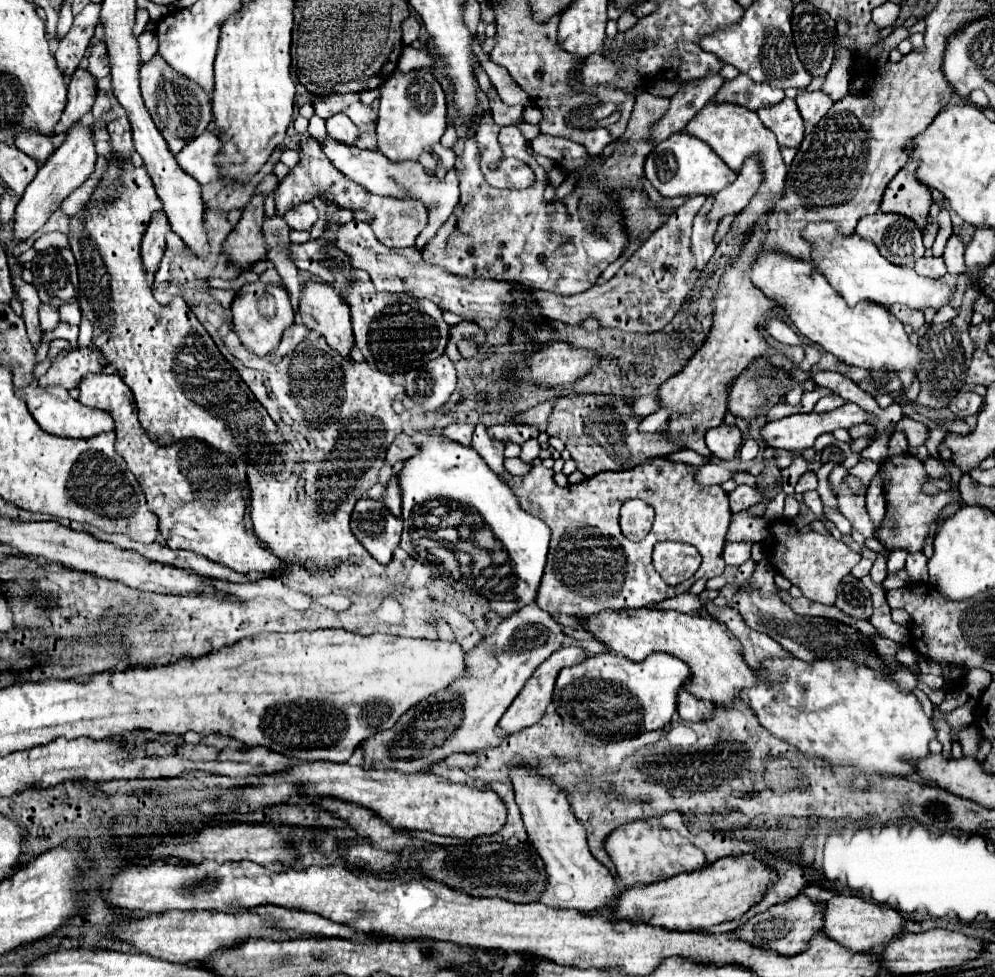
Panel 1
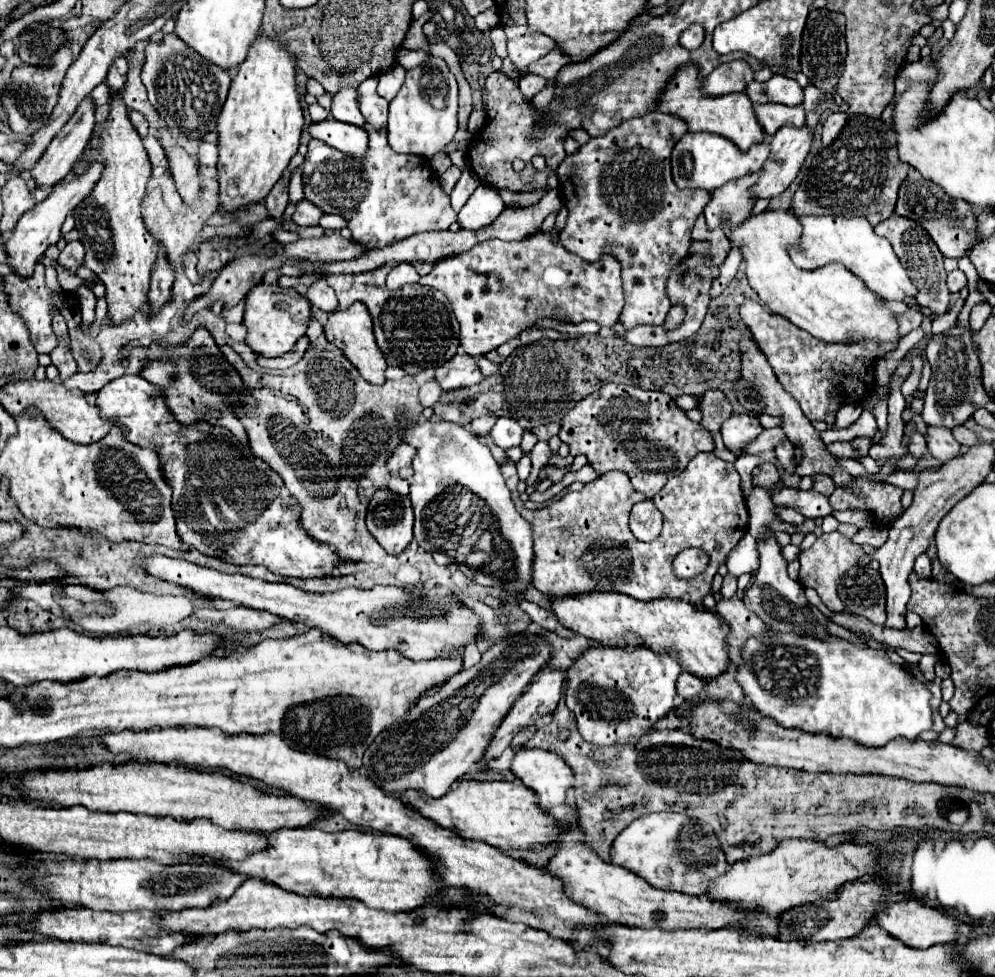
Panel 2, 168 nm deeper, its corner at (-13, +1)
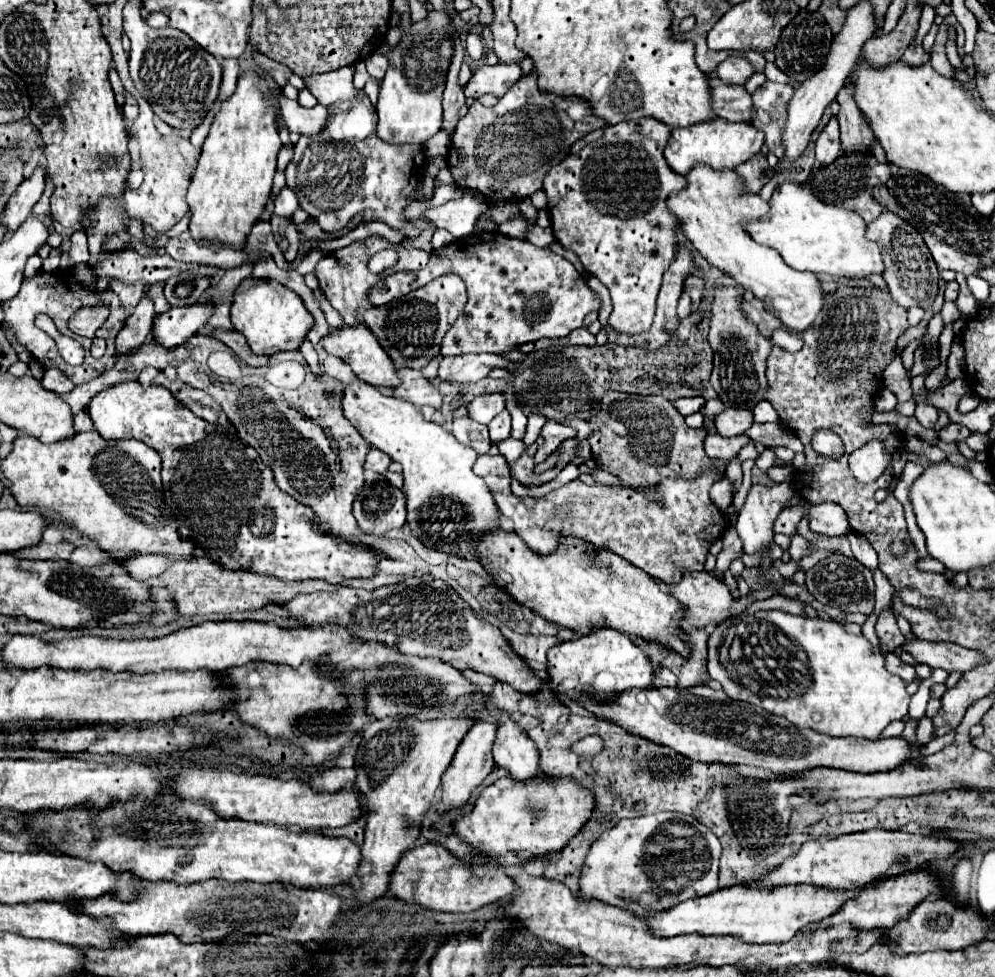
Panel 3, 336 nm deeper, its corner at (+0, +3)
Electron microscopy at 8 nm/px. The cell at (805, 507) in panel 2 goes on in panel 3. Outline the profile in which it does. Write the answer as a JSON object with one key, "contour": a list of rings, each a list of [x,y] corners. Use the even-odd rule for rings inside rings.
{"contour":[[[809,503],[809,527],[813,533],[825,537],[845,537],[851,533],[851,525],[847,513],[839,505],[811,505]]]}

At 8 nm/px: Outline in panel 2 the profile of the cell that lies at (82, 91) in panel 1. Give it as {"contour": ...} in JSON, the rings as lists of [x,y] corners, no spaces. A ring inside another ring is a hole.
{"contour":[[[86,97],[78,105],[78,109],[70,117],[70,121],[62,127],[62,131],[52,139],[50,147],[44,151],[40,161],[30,171],[30,175],[36,181],[36,187],[40,187],[40,185],[56,185],[56,181],[62,181],[62,177],[66,177],[72,171],[76,161],[80,161],[80,157],[82,157],[82,153],[84,153],[84,149],[86,149],[86,145],[90,141],[90,135],[94,131],[94,111],[96,111],[96,105],[94,105],[92,97]]]}

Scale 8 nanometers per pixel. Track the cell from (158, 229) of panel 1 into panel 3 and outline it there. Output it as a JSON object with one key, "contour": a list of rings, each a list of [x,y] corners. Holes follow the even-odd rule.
{"contour":[[[143,297],[135,307],[133,315],[125,321],[125,327],[115,337],[115,357],[129,355],[147,341],[147,335],[153,327],[153,303],[149,297]]]}

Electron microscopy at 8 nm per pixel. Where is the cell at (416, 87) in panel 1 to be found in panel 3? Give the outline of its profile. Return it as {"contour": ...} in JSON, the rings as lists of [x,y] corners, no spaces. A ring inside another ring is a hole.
{"contour":[[[431,9],[425,21],[417,21],[403,33],[395,47],[383,43],[375,53],[389,59],[387,73],[379,89],[377,109],[377,135],[391,145],[425,143],[439,133],[443,123],[441,95],[447,81],[447,71],[453,59],[453,35],[449,13],[445,9]]]}

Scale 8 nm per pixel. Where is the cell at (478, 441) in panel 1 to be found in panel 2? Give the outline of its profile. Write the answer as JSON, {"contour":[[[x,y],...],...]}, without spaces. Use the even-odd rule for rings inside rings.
{"contour":[[[500,417],[500,419],[496,421],[496,425],[492,427],[492,431],[490,431],[490,437],[492,437],[492,441],[494,441],[498,447],[502,447],[504,451],[508,451],[508,449],[520,445],[522,433],[524,433],[524,429],[522,429],[514,419],[510,419],[510,417]]]}

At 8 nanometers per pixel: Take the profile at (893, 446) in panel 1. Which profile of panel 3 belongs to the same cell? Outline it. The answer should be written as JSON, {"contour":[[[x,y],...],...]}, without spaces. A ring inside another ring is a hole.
{"contour":[[[949,423],[945,429],[941,429],[939,433],[939,439],[945,441],[945,443],[959,443],[963,439],[967,439],[971,435],[971,431],[963,425],[957,425],[957,423]]]}

